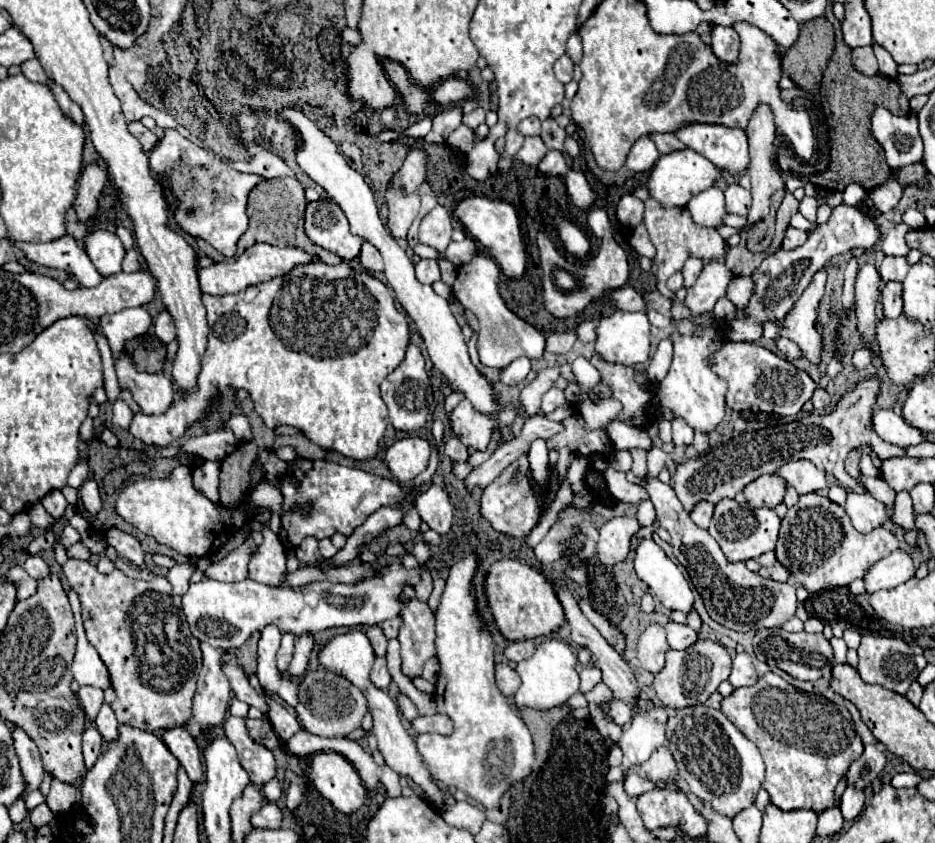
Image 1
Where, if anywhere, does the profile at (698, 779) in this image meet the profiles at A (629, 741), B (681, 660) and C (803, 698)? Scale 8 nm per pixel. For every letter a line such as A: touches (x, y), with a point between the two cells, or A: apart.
A: touches (665, 728)
B: touches (687, 706)
C: touches (747, 739)

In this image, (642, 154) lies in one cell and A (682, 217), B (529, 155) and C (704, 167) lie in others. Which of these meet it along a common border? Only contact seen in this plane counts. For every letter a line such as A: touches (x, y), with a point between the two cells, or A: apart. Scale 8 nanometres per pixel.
A: apart
B: apart
C: touches (655, 162)

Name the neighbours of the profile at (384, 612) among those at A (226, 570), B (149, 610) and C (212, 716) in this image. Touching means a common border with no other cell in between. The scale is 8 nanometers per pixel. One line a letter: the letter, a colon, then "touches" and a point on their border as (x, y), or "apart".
A: touches (227, 582)
B: touches (187, 622)
C: touches (215, 646)

